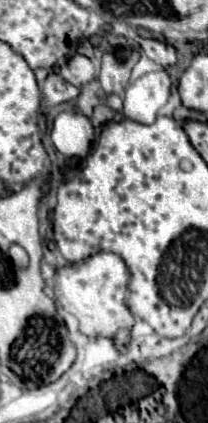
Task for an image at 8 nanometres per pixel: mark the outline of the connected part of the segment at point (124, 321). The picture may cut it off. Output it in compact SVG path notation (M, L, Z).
M93 253L81 263L67 263L55 269L53 297L57 303L77 317L79 331L91 339L107 337L117 345L129 345L135 317L127 307L129 295L129 269L115 253Z

